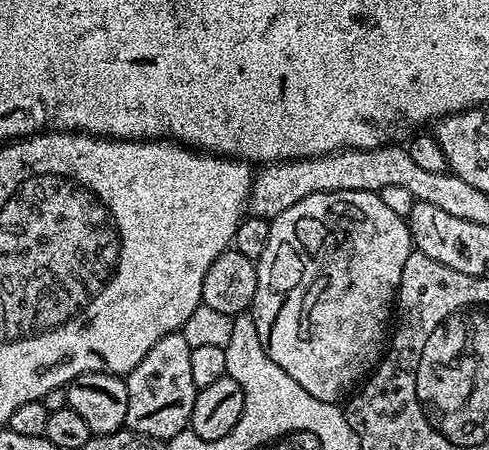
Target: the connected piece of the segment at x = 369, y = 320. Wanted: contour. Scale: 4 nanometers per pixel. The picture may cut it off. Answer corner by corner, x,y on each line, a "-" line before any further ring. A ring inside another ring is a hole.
361,190
322,192
321,194
309,194
309,198
301,198
301,202
297,202
297,206
289,206
289,210
285,210
271,221
269,242
265,246
265,254
261,254
261,258
255,266
257,294
251,303
249,315
255,320
257,334
261,338
261,346
269,354
269,358
273,358
273,362
277,362
277,366
281,366
281,370
285,370
285,374
289,374
289,378
293,378
293,382
297,382
297,386
309,390
309,394
313,394
313,398
321,398
326,404
342,401
378,365
389,340
389,325
393,320
393,305
399,294
401,270
405,270
405,258
409,258
413,245
406,219
402,215
398,216
383,199
384,197
380,193
362,192

